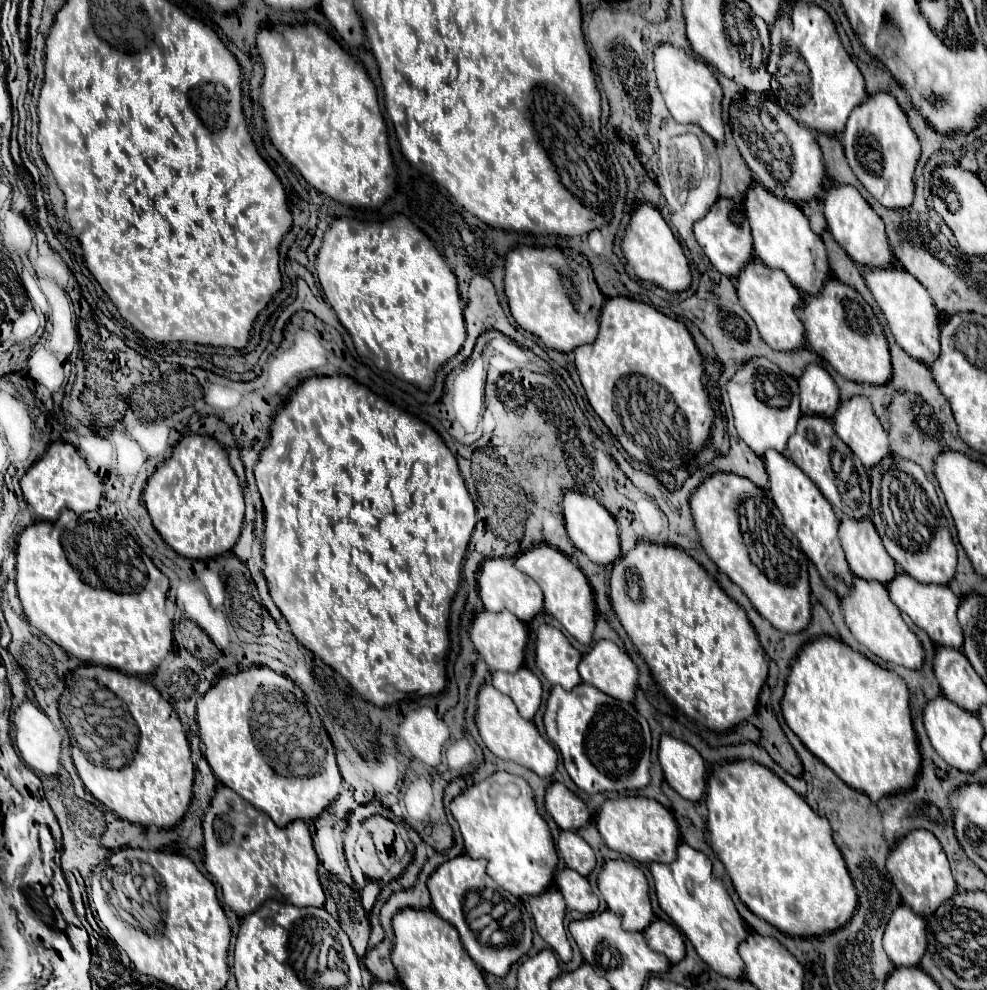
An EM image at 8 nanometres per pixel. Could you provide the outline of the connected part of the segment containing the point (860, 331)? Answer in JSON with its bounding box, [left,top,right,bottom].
[798,278,892,386]

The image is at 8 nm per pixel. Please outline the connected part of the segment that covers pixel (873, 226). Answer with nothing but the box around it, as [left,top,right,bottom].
[824,184,894,268]

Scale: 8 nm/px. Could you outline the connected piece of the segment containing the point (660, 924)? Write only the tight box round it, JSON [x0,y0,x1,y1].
[644,920,686,964]

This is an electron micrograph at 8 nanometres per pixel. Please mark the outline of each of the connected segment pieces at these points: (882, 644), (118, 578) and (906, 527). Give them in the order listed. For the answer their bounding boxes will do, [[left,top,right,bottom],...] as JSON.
[[842,578,924,670],[16,510,172,676],[872,456,956,584]]

